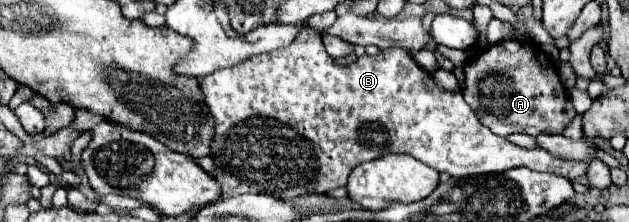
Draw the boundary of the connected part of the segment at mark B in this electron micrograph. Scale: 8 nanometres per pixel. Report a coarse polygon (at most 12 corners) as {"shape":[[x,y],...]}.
{"shape":[[285,49],[201,81],[223,197],[389,153],[451,177],[589,163],[479,123],[401,49]]}

